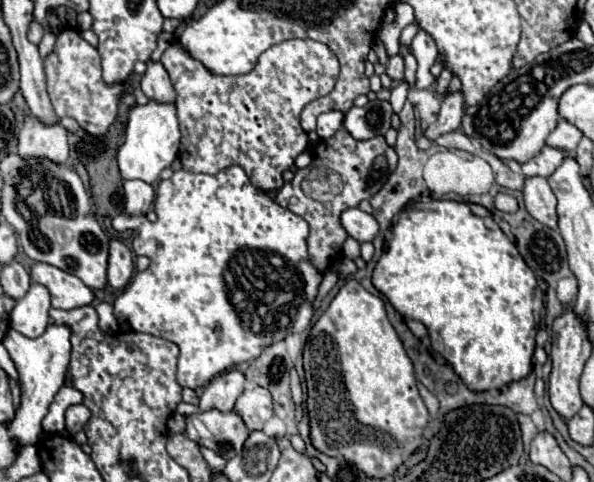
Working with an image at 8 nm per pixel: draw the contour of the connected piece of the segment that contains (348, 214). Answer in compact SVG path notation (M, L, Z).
M354 207L354 209L346 209L342 213L342 227L346 229L346 233L350 237L354 237L358 243L364 241L372 241L378 235L378 223L374 219L374 215L364 213L362 209Z

